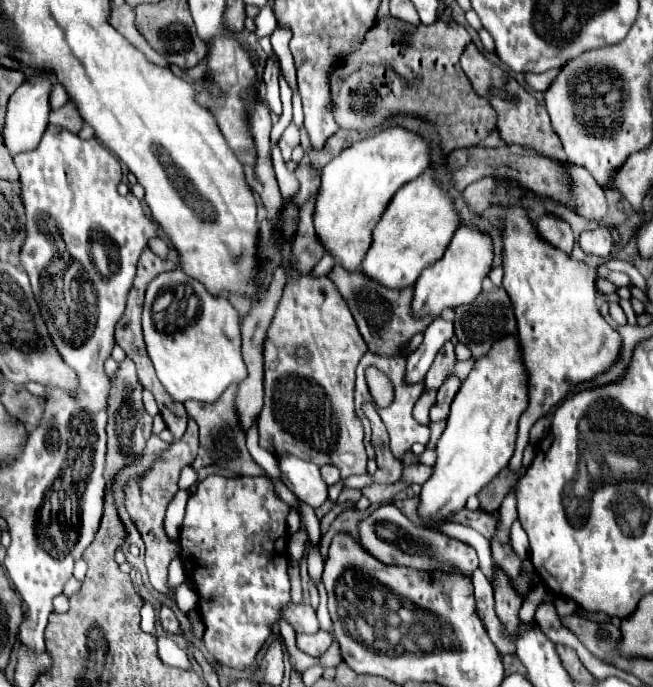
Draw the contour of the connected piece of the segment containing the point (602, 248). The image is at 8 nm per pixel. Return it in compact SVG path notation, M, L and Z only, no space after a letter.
M596 226L592 232L582 232L580 234L580 246L584 252L590 252L594 256L600 258L608 258L614 242L612 242L612 234L608 234L608 226Z

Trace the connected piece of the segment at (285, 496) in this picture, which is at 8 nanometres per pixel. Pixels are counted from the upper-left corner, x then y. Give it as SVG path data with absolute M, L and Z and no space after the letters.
M270 478L274 484L274 489L276 493L284 502L286 502L291 507L298 510L298 499L297 497L287 488L287 486L281 480L274 480Z

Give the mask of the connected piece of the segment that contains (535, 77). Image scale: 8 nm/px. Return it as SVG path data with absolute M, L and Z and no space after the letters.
M548 70L548 72L542 72L542 74L526 74L526 82L534 88L534 90L548 90L548 86L552 84L552 78L556 78L558 70Z

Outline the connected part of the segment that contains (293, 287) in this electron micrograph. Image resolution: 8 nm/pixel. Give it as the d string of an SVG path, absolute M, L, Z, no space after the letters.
M300 276L290 280L284 288L282 300L270 324L264 342L264 408L258 414L260 446L274 456L294 454L302 460L314 462L318 466L336 464L342 478L366 472L366 452L364 452L364 432L362 424L354 414L354 380L356 366L366 354L366 342L358 332L358 326L348 310L348 304L336 290L336 284L328 278Z

